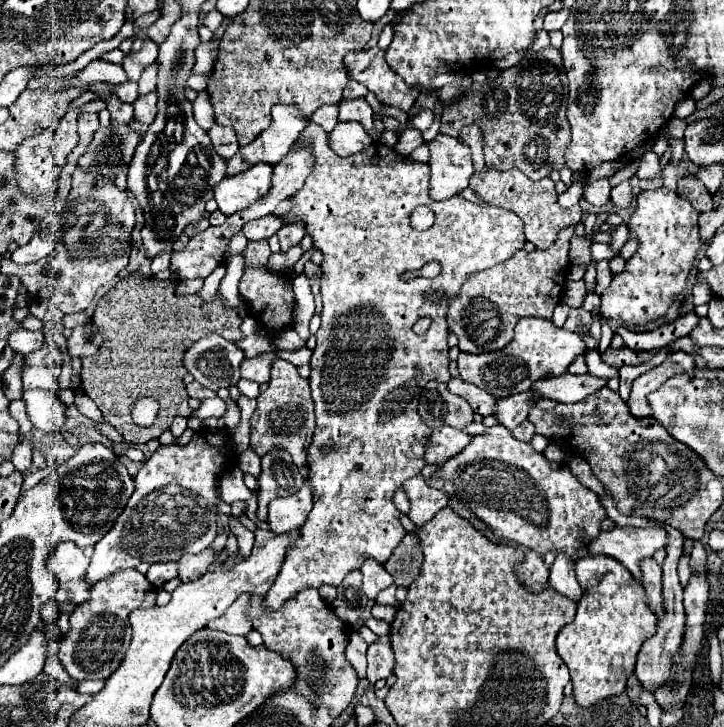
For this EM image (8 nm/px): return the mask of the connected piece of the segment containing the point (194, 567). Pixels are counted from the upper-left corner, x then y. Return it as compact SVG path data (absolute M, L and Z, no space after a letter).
M218 533L218 537L214 539L212 547L208 547L208 551L202 551L200 555L184 555L178 565L180 565L180 581L194 581L198 577L202 577L208 567L214 563L216 553L220 553L226 545L226 533Z

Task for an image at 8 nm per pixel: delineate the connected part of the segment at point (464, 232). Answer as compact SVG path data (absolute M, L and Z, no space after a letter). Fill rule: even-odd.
M310 123L302 133L300 137L296 139L296 143L292 145L292 149L298 149L298 147L310 147L312 151L312 157L314 157L314 167L306 179L306 185L292 197L294 205L292 209L280 217L282 225L288 225L288 223L302 223L306 227L306 233L312 237L312 243L314 247L324 255L324 261L322 261L322 279L320 279L320 285L322 285L322 327L318 329L316 333L316 349L312 353L312 359L310 359L310 367L312 367L312 373L310 373L310 389L312 389L312 401L314 401L314 409L316 409L316 431L314 431L314 439L308 447L308 475L306 479L310 481L310 487L312 487L312 495L314 495L314 507L306 519L306 523L300 527L300 533L298 533L298 539L292 541L288 545L288 551L286 551L286 559L282 563L282 569L276 577L276 581L272 583L270 591L266 593L264 597L264 607L268 611L276 611L280 609L288 599L292 599L292 595L296 595L298 591L302 589L308 589L308 587L322 587L322 585L332 585L332 587L338 587L344 577L354 571L354 569L360 569L364 559L374 559L378 563L386 563L388 557L392 555L392 551L396 549L396 545L402 541L402 537L406 535L406 529L402 527L400 523L400 511L396 509L392 497L398 489L402 489L404 481L410 479L410 477L416 477L420 475L422 467L426 465L426 459L424 459L424 453L426 453L426 445L430 441L430 435L432 435L432 429L420 419L418 415L418 399L420 399L420 391L426 387L428 381L442 381L442 383L448 383L450 379L450 373L448 373L448 365L450 365L450 357L448 357L448 325L446 325L446 305L448 301L452 301L452 297L458 295L462 283L466 277L470 277L472 273L480 271L480 269L488 269L496 263L502 263L504 259L510 259L518 249L524 247L526 243L526 237L524 237L524 223L520 221L518 215L502 209L502 207L484 207L484 205L476 205L476 203L470 203L462 197L452 197L448 201L432 201L430 195L428 195L428 165L424 163L418 163L418 161L412 161L408 157L402 157L396 149L380 143L380 141L374 141L372 147L366 147L364 151L356 153L356 155L350 155L350 157L338 157L330 145L328 145L328 137L326 137L326 131L316 125L316 123ZM418 205L426 205L434 211L434 225L426 231L416 231L412 225L410 225L410 215L412 211L418 207ZM428 261L436 261L440 265L440 275L434 277L434 279L424 279L424 277L418 277L414 281L402 281L400 275L406 273L406 271L416 271L416 269L422 269ZM424 291L442 291L444 297L440 297L438 303L432 303L428 301L426 297L422 297ZM420 317L430 317L432 319L432 325L426 333L422 335L416 335L412 331L414 323L420 319Z

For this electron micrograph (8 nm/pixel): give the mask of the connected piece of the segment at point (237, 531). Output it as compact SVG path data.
M230 517L230 531L236 535L238 557L240 559L248 557L252 551L252 545L254 545L254 533L250 529L246 529L236 517Z

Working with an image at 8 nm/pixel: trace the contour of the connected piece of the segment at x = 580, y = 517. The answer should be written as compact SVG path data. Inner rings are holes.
M502 425L490 427L490 433L486 435L476 435L464 451L460 451L456 457L442 465L440 473L446 477L444 491L450 497L458 497L462 503L466 503L466 507L470 507L498 537L504 537L510 543L518 543L526 549L532 549L538 555L554 551L566 553L570 559L576 559L578 551L586 547L586 541L598 535L600 521L606 515L596 493L584 487L578 481L578 477L572 475L566 463L562 465L548 461L542 453L536 453L530 443L516 441L512 433ZM582 529L586 533L586 541L580 541Z

